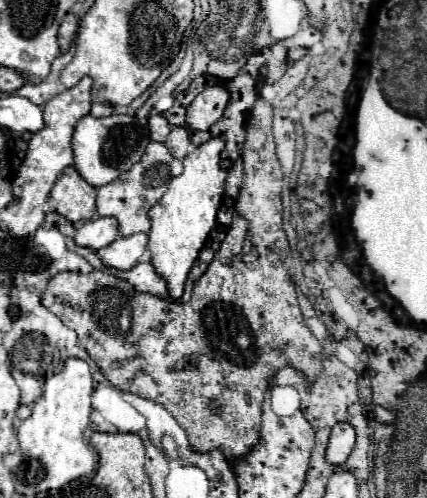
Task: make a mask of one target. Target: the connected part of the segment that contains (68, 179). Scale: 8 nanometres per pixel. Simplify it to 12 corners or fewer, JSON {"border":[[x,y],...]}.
{"border":[[74,166],[58,176],[48,206],[70,222],[96,216],[96,188]]}

